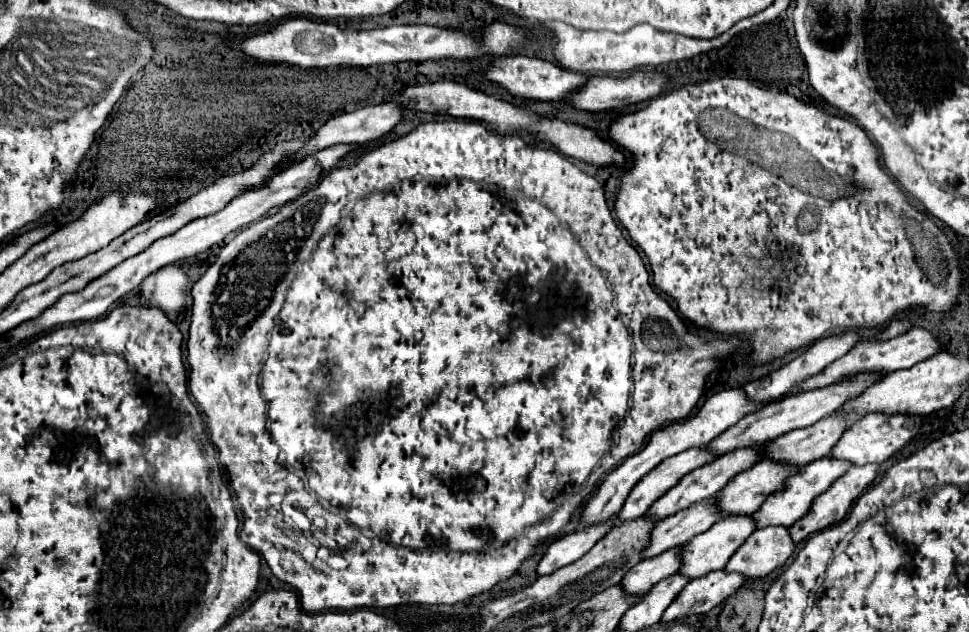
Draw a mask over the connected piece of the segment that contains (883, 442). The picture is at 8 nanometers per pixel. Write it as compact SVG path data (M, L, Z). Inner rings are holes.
M862 417L854 421L840 437L840 441L832 447L830 457L840 461L850 461L852 465L868 465L868 463L884 463L898 449L902 449L916 433L918 433L920 417Z

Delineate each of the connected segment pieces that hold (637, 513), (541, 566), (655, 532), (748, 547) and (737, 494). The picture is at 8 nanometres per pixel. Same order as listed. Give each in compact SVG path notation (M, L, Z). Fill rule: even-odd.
M704 447L688 449L688 453L678 453L676 457L668 457L668 461L662 461L656 469L652 469L652 473L644 475L632 487L630 495L626 497L622 509L618 511L616 517L620 521L642 517L644 509L648 509L648 505L652 505L652 501L656 497L660 497L660 493L664 493L664 489L676 485L676 481L680 481L680 477L684 477L684 473L690 473L692 469L696 469L708 461L714 461L714 457L708 457L708 453L704 453Z
M608 521L604 525L596 525L596 529L582 529L580 533L570 533L554 543L548 545L544 557L540 559L536 573L538 575L550 575L558 571L560 567L578 561L582 555L586 555L600 537L608 533Z
M696 503L692 509L684 509L684 513L676 513L676 517L668 517L668 521L660 521L660 525L654 525L650 531L650 543L642 551L642 559L656 557L676 545L684 545L684 541L690 541L694 535L704 533L718 521L716 513L712 513L708 503Z
M768 527L754 531L744 545L730 557L724 567L726 573L742 573L744 577L766 577L782 567L792 555L794 543L786 527Z
M760 461L732 477L726 487L714 495L714 505L722 519L752 515L772 491L782 489L786 477L798 471L800 469L790 465L780 467L774 461Z

